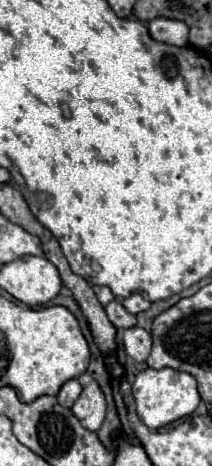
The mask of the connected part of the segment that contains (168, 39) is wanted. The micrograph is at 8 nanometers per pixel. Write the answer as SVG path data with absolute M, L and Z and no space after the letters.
M157 17L147 23L147 31L159 43L169 43L169 45L177 45L177 47L189 45L189 39L187 39L189 31L187 31L187 25L181 21Z

